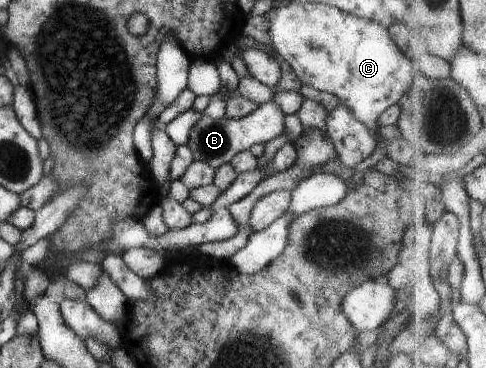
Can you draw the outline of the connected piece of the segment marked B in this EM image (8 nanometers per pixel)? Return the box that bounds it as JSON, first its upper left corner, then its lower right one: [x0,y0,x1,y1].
[187,101,284,170]

